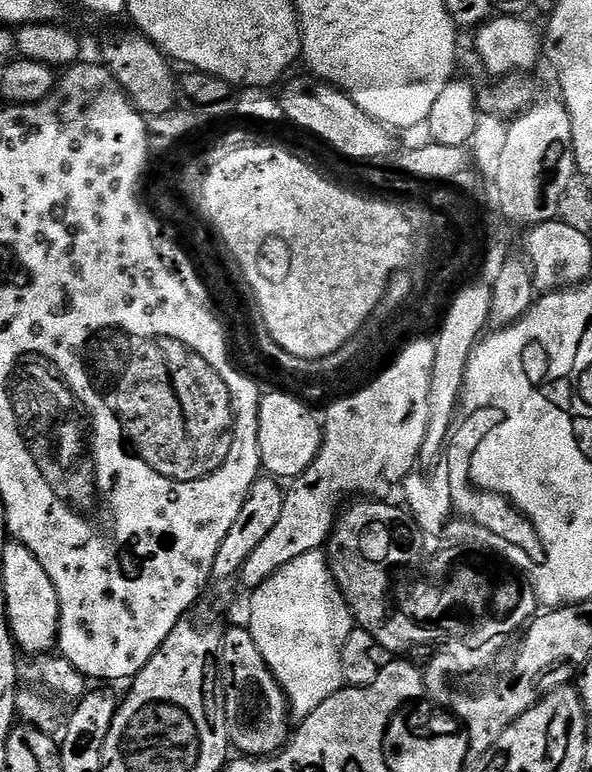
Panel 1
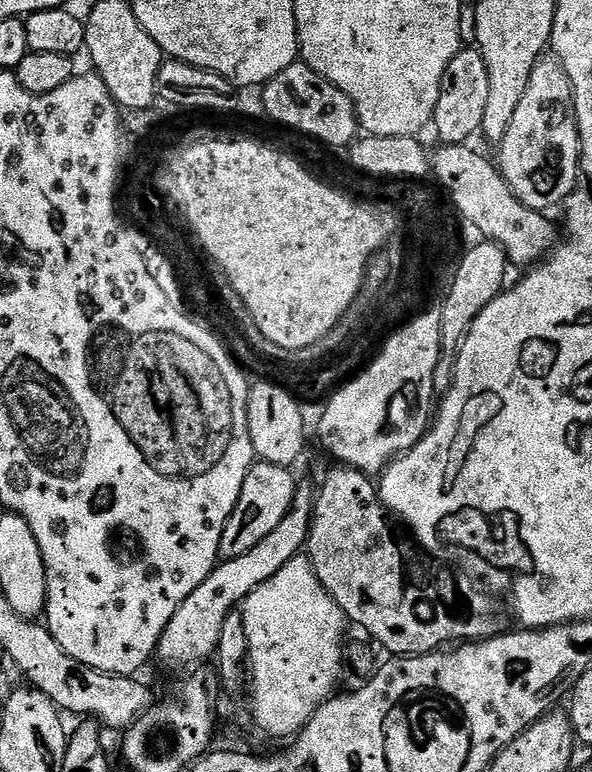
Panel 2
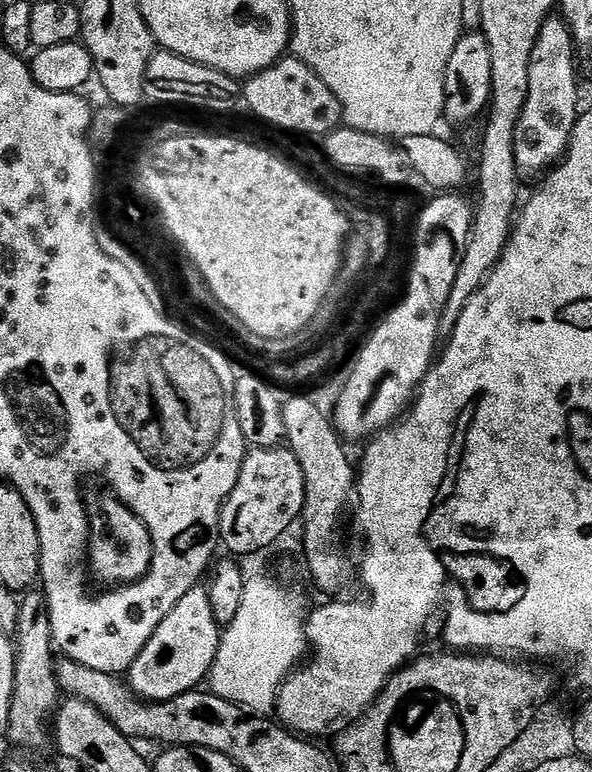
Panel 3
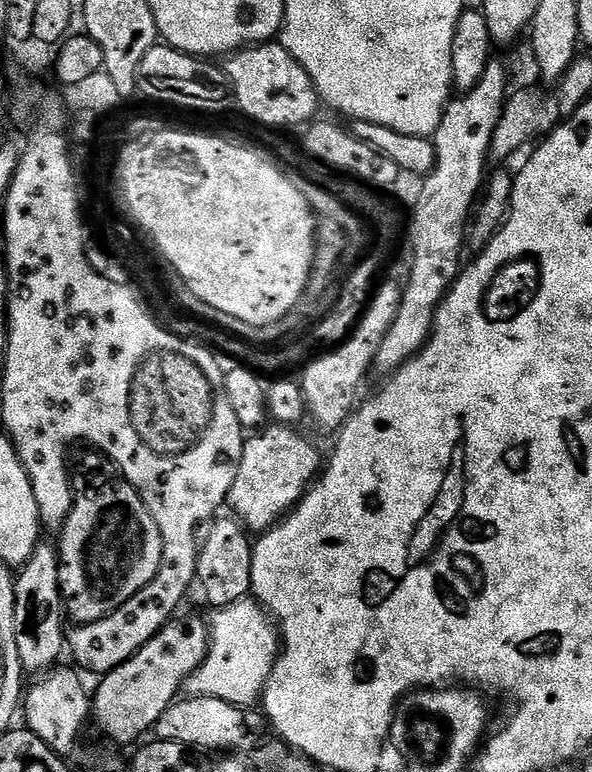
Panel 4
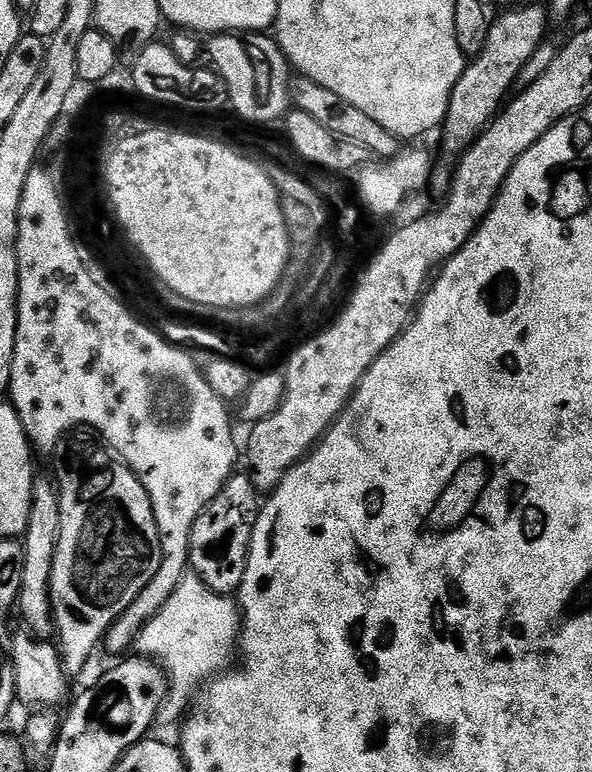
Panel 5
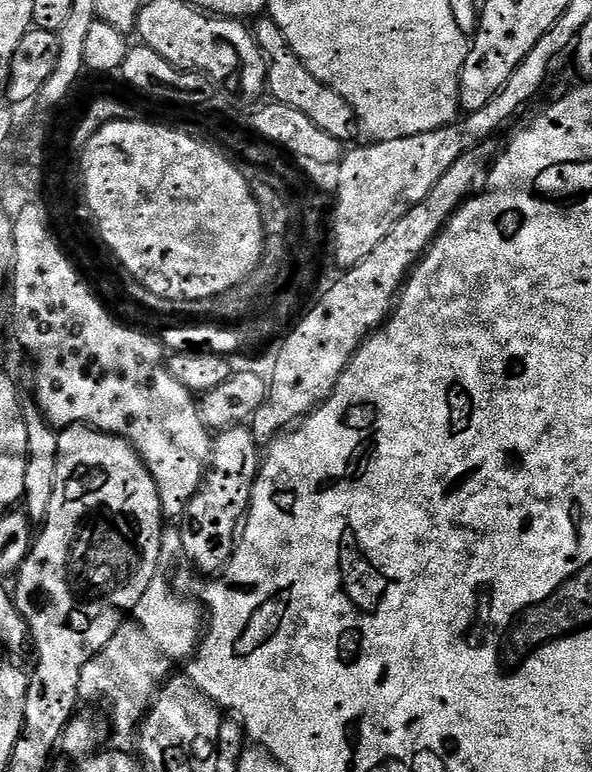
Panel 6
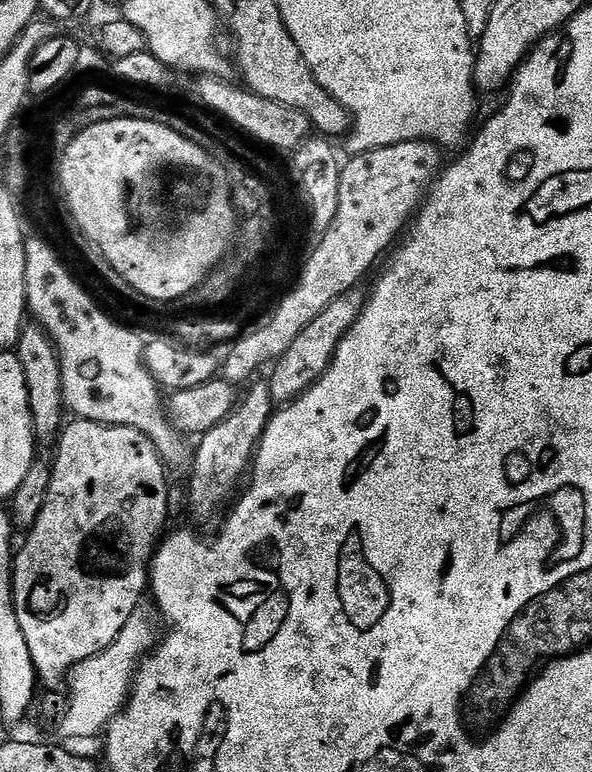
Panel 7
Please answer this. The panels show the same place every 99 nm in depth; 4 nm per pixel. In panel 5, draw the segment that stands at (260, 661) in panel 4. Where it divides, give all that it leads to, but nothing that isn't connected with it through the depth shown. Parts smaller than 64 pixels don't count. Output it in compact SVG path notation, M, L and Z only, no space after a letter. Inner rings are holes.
M191 570L184 573L182 582L178 582L178 586L170 594L166 604L144 624L144 629L140 631L134 644L137 649L140 647L141 657L155 662L162 669L168 687L166 704L169 709L172 707L174 715L183 717L193 699L192 691L196 687L199 689L207 685L233 663L231 660L232 656L234 660L238 652L241 627L242 617L238 611L237 601L211 592Z

